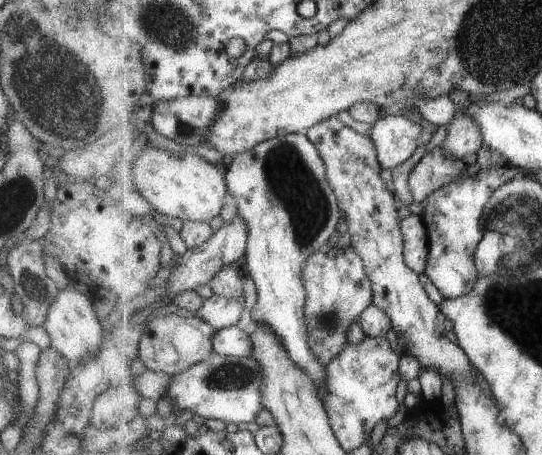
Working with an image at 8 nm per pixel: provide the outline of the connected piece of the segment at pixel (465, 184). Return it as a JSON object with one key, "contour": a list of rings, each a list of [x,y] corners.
{"contour":[[[505,165],[491,171],[479,170],[475,175],[462,179],[433,191],[422,203],[420,215],[423,218],[429,238],[425,273],[439,288],[444,298],[458,298],[470,292],[479,281],[481,269],[477,266],[477,249],[485,240],[481,227],[483,212],[491,195],[505,183],[519,176],[519,167]]]}

